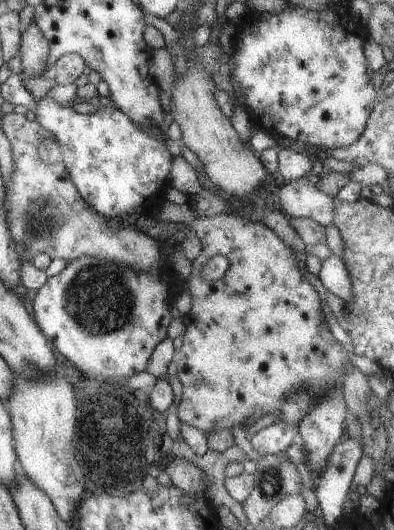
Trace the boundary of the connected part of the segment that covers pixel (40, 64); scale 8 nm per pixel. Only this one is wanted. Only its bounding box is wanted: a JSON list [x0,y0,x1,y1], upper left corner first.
[19,21,51,77]

